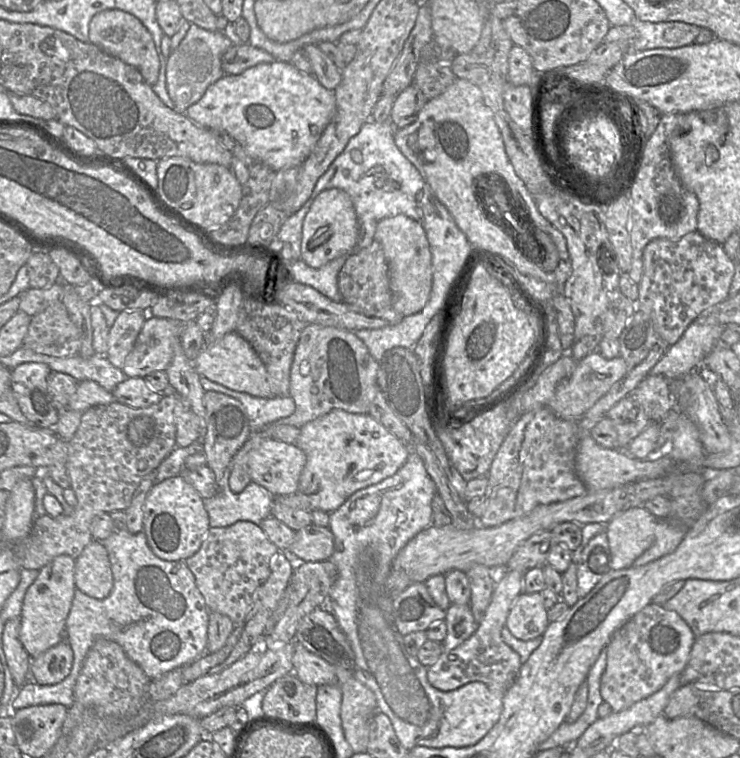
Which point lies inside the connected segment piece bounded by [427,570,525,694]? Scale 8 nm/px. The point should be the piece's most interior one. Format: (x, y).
(485, 657)

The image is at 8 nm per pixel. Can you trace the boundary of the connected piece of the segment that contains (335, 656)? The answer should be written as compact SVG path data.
M317 607L307 614L297 627L295 641L333 666L354 669L354 652L330 612Z

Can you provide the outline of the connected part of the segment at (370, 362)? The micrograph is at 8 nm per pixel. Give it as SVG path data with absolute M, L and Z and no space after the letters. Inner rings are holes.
M307 324L295 348L290 370L289 395L294 400L296 408L292 415L277 420L275 424L301 428L333 409L342 409L355 414L368 414L368 391L377 383L378 370L379 362L372 357L367 346L355 335L354 331L333 326Z

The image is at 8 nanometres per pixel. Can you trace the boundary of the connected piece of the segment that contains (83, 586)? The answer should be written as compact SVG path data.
M92 540L76 558L74 565L76 589L96 599L106 598L114 580L108 551L101 541Z

